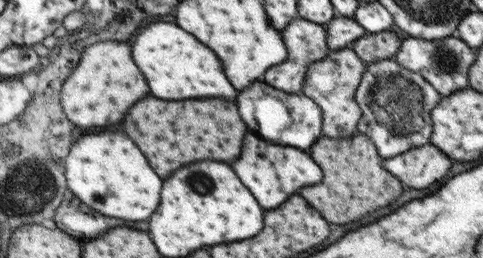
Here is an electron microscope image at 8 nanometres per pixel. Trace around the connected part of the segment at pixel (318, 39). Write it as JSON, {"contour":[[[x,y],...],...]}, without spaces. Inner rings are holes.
{"contour":[[[294,20],[286,26],[286,30],[282,32],[284,44],[286,44],[288,58],[286,62],[282,62],[280,66],[272,66],[272,70],[268,70],[264,74],[264,82],[278,90],[287,93],[302,93],[304,79],[307,76],[307,70],[311,62],[319,61],[328,54],[327,32],[325,26],[318,26],[314,22],[307,20]]]}

